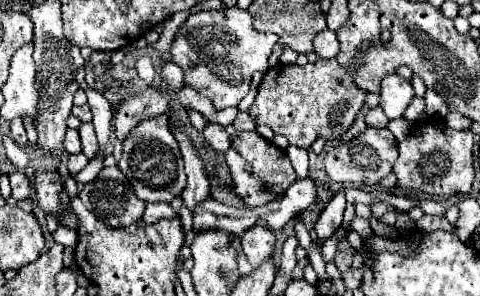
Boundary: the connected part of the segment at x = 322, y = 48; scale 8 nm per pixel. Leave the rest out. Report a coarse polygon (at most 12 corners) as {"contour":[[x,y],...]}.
{"contour":[[332,30],[314,38],[314,52],[320,58],[334,58],[340,50]]}

